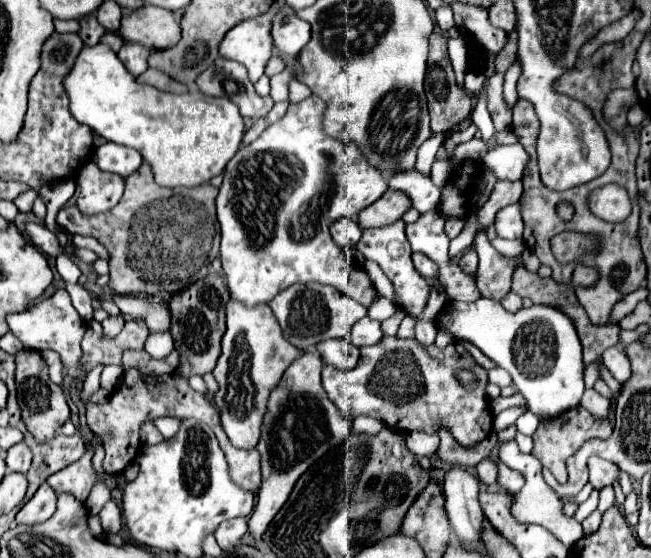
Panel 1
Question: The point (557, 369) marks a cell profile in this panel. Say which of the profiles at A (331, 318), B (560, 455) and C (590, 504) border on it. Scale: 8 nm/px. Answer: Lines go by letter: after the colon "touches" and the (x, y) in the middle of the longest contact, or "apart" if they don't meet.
A: apart
B: touches (560, 414)
C: apart

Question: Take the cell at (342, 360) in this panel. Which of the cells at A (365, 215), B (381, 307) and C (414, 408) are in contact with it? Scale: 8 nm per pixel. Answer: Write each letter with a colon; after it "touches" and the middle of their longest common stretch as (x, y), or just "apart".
A: apart
B: apart
C: touches (345, 369)

